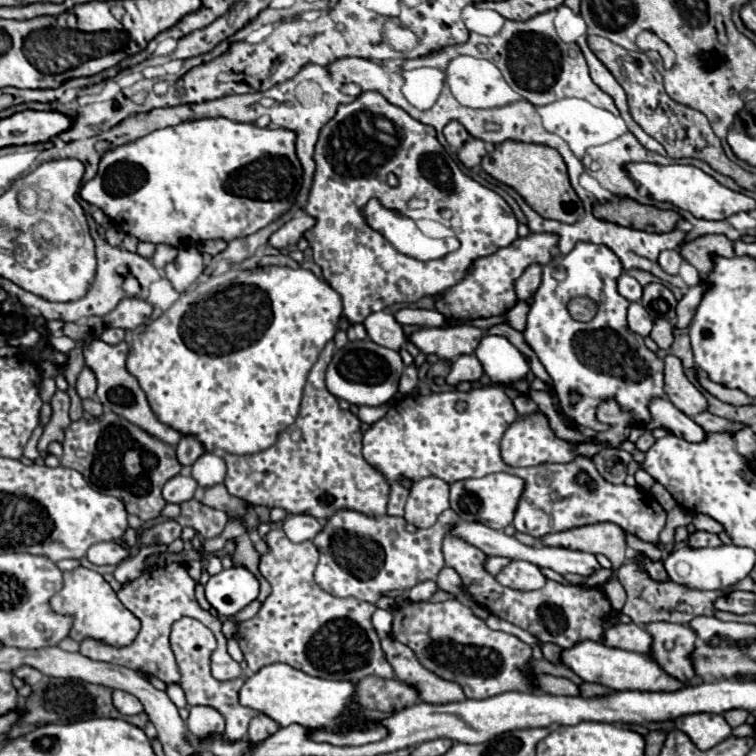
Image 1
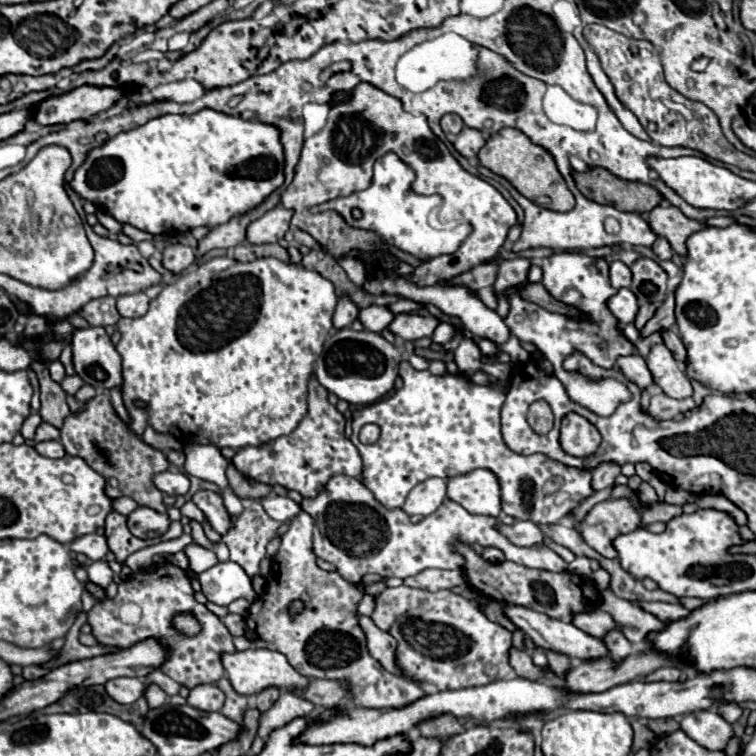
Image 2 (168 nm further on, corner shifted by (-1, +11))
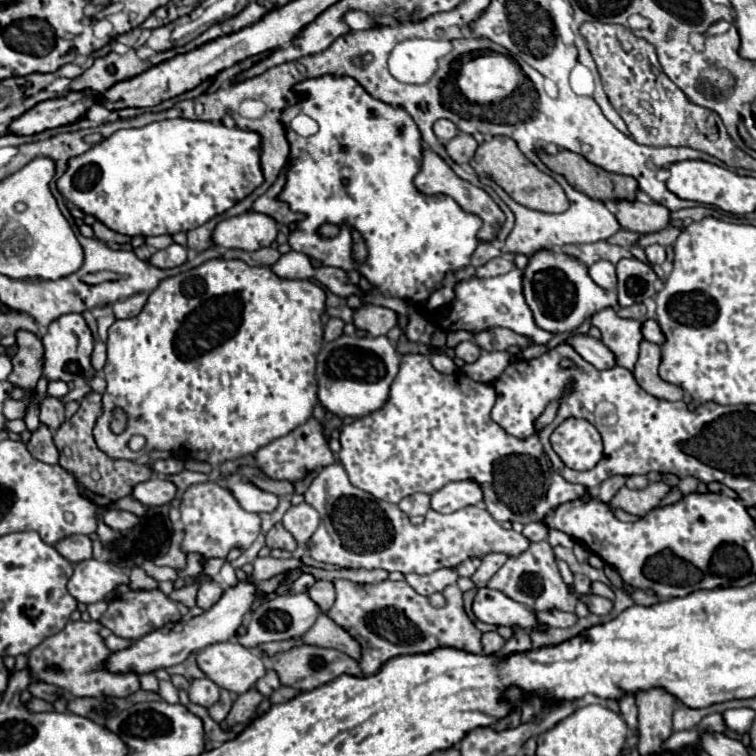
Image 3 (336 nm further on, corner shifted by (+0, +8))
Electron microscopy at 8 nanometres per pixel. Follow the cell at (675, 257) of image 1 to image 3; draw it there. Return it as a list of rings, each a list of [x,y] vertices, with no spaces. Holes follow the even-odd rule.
[[[649,245],[645,247],[645,255],[647,255],[647,261],[649,265],[661,265],[665,261],[665,249],[661,245]]]

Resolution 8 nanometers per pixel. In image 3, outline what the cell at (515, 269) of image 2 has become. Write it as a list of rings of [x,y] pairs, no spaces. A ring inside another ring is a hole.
[[[493,257],[485,265],[477,267],[477,277],[497,277],[503,273],[509,273],[513,269],[513,261],[505,257]]]

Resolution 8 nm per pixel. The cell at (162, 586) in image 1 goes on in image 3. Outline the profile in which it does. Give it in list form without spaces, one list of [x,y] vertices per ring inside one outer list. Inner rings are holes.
[[[155,589],[155,591],[127,591],[125,595],[119,595],[117,599],[113,599],[109,603],[107,611],[103,613],[103,617],[99,621],[107,629],[111,629],[115,635],[119,635],[123,639],[137,641],[137,639],[145,637],[149,631],[163,627],[165,623],[177,623],[185,613],[187,613],[185,605],[173,603],[159,589]]]

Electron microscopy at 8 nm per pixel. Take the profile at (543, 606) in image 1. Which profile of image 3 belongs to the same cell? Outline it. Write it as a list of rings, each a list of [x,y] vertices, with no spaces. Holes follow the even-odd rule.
[[[547,541],[531,543],[529,551],[523,551],[517,557],[509,557],[507,563],[491,577],[487,587],[505,593],[509,599],[513,599],[513,601],[517,601],[529,609],[535,609],[535,611],[559,609],[559,611],[573,613],[575,605],[577,605],[575,593],[569,591],[569,587],[565,585],[565,581],[559,575],[553,549]]]

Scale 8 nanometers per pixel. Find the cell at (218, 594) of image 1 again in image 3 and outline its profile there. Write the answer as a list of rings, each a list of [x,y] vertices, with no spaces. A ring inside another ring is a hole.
[[[203,581],[197,591],[197,607],[207,611],[209,607],[213,607],[213,603],[217,603],[221,595],[223,595],[223,589],[215,581]]]

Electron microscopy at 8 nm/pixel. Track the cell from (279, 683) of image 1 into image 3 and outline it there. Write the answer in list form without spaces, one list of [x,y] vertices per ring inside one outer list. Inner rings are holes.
[[[235,641],[213,643],[197,653],[197,667],[221,689],[245,693],[265,675],[263,659]]]

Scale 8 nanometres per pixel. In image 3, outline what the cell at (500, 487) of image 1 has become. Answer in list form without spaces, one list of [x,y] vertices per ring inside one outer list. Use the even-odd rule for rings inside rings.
[[[455,481],[431,495],[431,509],[439,513],[453,513],[467,505],[483,501],[481,487],[475,481]]]

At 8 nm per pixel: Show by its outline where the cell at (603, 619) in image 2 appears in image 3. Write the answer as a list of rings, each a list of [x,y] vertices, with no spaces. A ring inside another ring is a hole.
[[[535,611],[535,615],[541,623],[551,627],[571,627],[577,621],[575,613],[565,613],[565,611]]]

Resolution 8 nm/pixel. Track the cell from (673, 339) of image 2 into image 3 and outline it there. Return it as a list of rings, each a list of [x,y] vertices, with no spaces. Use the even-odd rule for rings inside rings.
[[[645,319],[645,321],[643,321],[643,325],[641,325],[641,333],[643,333],[643,337],[645,337],[647,341],[657,343],[657,345],[661,345],[661,343],[663,343],[663,339],[665,339],[655,319]]]

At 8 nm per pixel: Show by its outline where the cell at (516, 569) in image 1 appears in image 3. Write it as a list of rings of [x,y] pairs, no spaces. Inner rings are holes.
[[[333,463],[329,467],[323,467],[317,477],[311,481],[307,491],[303,493],[305,501],[313,505],[319,515],[321,523],[325,525],[331,545],[321,545],[319,549],[311,551],[311,557],[321,563],[329,563],[335,567],[353,567],[353,569],[387,569],[387,571],[401,571],[401,573],[433,573],[443,567],[457,567],[461,561],[469,557],[485,557],[487,553],[505,553],[509,557],[523,553],[529,547],[529,541],[521,535],[515,533],[513,529],[503,529],[501,523],[497,523],[489,511],[483,505],[473,505],[473,507],[463,507],[461,511],[443,515],[433,509],[429,509],[425,521],[421,525],[413,525],[409,517],[395,505],[395,503],[385,503],[379,499],[373,499],[367,491],[361,491],[349,483],[349,477],[345,469],[339,463]]]

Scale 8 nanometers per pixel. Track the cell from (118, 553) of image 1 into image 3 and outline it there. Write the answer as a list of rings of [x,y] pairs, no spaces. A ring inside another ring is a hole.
[[[69,535],[53,545],[67,561],[79,563],[85,559],[91,559],[91,539],[87,535]]]

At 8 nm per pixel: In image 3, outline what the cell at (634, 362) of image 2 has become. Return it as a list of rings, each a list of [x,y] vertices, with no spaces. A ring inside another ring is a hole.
[[[575,333],[565,339],[567,345],[571,345],[587,363],[591,363],[597,369],[609,369],[615,367],[615,355],[603,345],[601,339],[595,339],[587,333]]]

